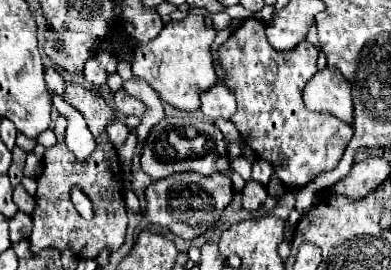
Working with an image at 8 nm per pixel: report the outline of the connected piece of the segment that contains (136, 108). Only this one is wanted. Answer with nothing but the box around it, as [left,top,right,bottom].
[115,90,145,116]

